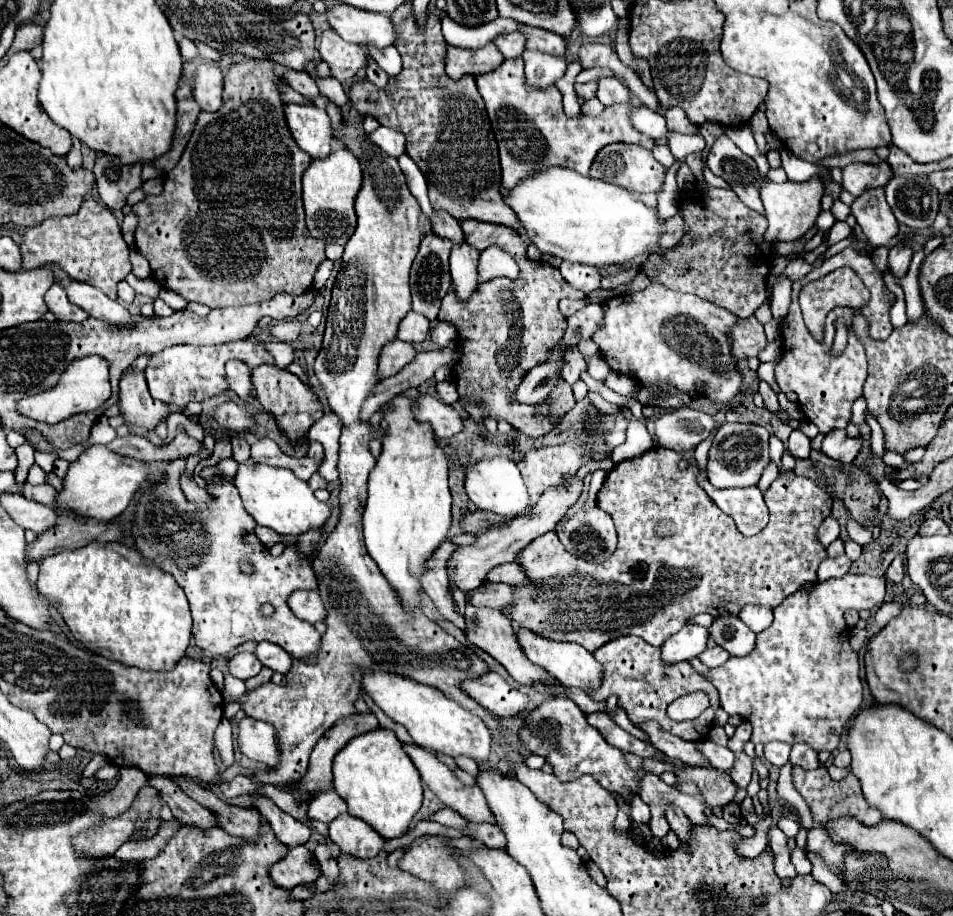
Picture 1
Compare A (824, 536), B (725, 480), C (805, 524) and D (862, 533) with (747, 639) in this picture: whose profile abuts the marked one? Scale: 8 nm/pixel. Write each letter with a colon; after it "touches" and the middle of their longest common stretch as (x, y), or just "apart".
A: apart
B: apart
C: touches (726, 615)
D: apart

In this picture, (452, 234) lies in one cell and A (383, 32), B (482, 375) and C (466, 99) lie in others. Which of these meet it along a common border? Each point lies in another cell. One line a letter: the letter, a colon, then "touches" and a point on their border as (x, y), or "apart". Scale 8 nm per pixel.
A: apart
B: touches (462, 231)
C: touches (449, 214)

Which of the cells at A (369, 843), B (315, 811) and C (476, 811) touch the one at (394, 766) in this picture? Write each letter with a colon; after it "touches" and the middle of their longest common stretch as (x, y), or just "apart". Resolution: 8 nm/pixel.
A: touches (368, 825)
B: touches (342, 799)
C: touches (412, 763)

